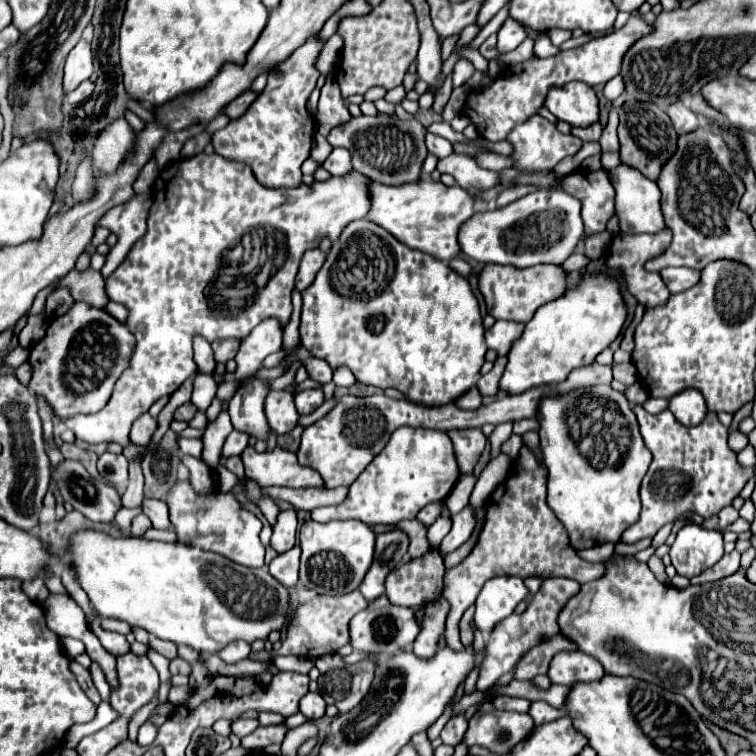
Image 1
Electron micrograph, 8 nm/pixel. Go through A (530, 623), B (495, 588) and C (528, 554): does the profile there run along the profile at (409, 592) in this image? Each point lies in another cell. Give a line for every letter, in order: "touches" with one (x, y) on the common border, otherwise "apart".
A: apart
B: apart
C: touches (443, 584)

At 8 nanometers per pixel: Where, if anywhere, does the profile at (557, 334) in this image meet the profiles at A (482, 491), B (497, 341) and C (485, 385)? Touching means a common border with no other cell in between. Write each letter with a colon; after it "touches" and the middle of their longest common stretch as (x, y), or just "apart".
A: apart
B: touches (515, 339)
C: touches (501, 375)

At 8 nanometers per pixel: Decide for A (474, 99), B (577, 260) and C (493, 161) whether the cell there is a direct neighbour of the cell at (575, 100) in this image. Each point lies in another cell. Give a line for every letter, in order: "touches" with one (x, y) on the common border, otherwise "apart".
A: touches (566, 83)
B: apart
C: apart

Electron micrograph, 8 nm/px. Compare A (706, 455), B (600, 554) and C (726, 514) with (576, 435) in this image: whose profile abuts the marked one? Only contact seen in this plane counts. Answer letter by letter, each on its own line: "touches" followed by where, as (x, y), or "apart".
A: touches (644, 474)
B: touches (596, 545)
C: apart

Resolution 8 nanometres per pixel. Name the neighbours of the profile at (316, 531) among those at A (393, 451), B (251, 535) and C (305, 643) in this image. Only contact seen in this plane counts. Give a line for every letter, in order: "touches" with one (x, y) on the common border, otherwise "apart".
A: touches (340, 519)
B: apart
C: touches (336, 594)

